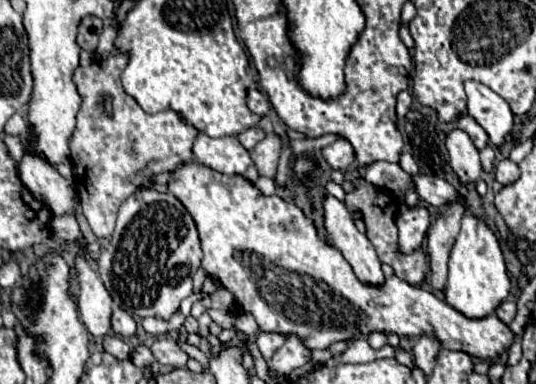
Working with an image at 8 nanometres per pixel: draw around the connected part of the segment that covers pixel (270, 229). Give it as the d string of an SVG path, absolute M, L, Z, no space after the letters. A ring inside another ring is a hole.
M197 162L179 166L171 172L171 176L169 192L181 200L199 228L205 254L201 266L235 294L237 306L251 312L263 332L279 332L285 336L297 334L311 350L327 348L339 340L367 338L367 334L375 330L385 334L395 332L403 336L429 336L445 350L467 352L469 356L477 356L487 362L499 358L513 344L515 334L495 314L481 320L465 318L447 302L439 300L433 292L411 286L397 276L387 278L383 286L361 284L341 252L321 240L313 222L293 202L285 202L279 196L263 196L255 184L241 176L225 176Z

